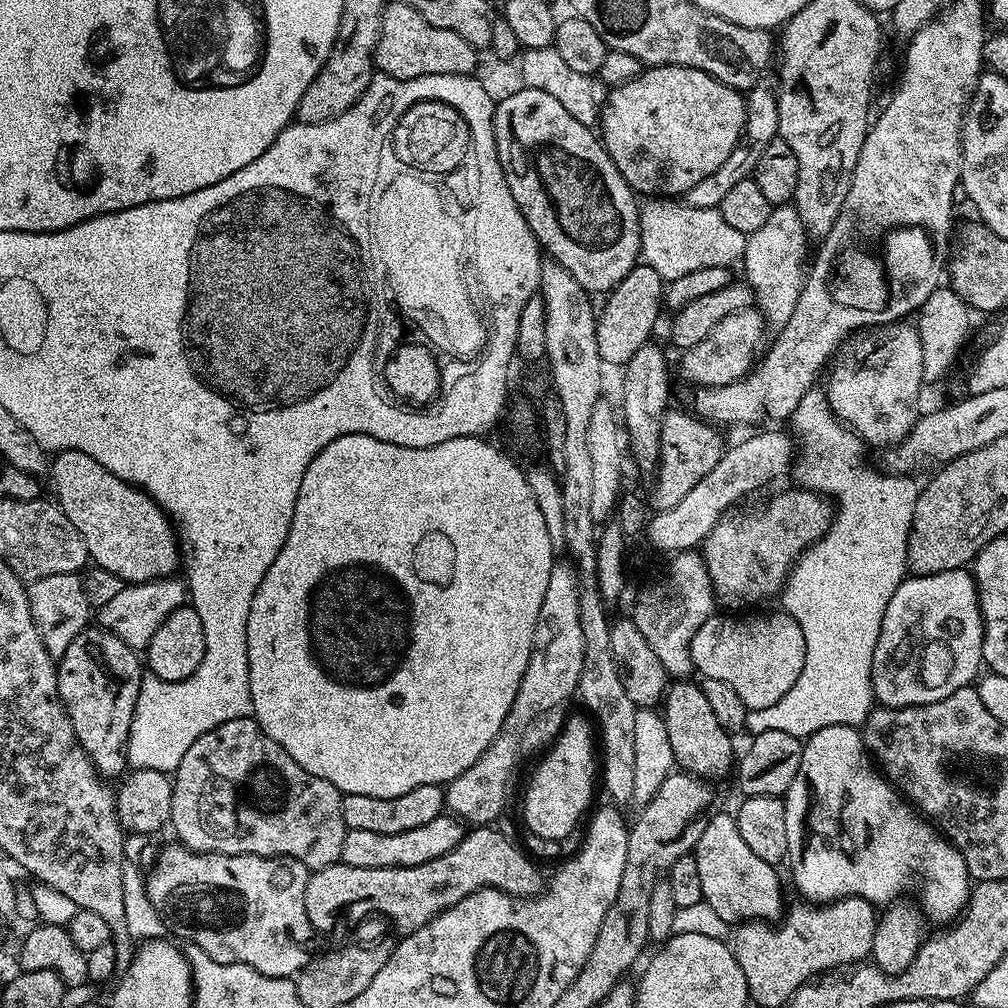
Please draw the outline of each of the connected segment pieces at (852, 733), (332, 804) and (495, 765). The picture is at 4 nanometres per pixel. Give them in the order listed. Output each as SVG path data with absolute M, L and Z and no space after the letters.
M851 724L826 726L807 737L803 745L798 774L783 797L788 843L786 864L792 867L797 890L816 906L828 906L849 897L873 906L892 906L903 892L916 887L920 891L920 904L930 919L944 925L955 921L970 901L966 862L959 850L881 775L865 749L863 735Z
M255 719L226 722L198 737L194 746L182 754L182 762L178 762L171 782L170 828L176 831L175 839L193 852L293 856L309 870L325 868L339 861L342 842L348 833L342 818L342 794L330 782L302 770L274 738L264 733Z
M564 564L553 567L550 586L546 586L546 598L542 598L542 610L538 610L538 622L534 626L532 653L524 671L518 694L500 727L494 742L450 785L451 815L461 818L472 826L488 826L504 808L508 796L508 783L512 771L520 760L520 739L532 724L535 716L551 710L555 704L568 700L579 689L584 639L580 625L580 585L575 567Z

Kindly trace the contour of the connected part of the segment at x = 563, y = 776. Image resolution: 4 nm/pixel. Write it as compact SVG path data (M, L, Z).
M587 715L584 716L572 716L565 722L560 737L553 742L552 749L533 770L532 781L524 792L523 827L538 834L538 838L567 841L566 838L575 830L580 815L589 811L592 779L595 776L597 779L598 776L598 744L594 739L593 721Z

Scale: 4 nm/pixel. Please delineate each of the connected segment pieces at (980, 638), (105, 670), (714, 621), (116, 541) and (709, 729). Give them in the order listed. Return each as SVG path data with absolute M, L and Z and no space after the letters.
M967 567L946 570L942 574L930 574L929 576L909 575L894 590L894 598L886 606L886 614L882 618L882 630L878 634L878 642L874 646L874 658L872 659L872 694L881 705L887 708L912 708L916 704L929 704L938 702L950 694L954 694L960 688L967 688L977 679L976 671L982 668L984 658L984 618L980 614L980 593L976 590L976 577Z
M81 634L66 646L66 654L58 662L56 685L72 733L89 765L101 777L119 777L128 764L128 731L142 679L142 660L116 636L88 635Z
M783 610L772 612L769 616L720 616L714 614L698 630L692 643L692 662L701 677L718 678L726 682L738 698L742 698L745 708L762 710L774 706L798 682L802 666L806 662L806 642L802 638L802 626Z
M78 450L55 453L53 460L56 461L53 464L51 461L50 472L52 468L55 503L74 522L74 530L82 534L95 567L110 570L110 574L128 584L167 580L177 575L176 567L180 564L177 529L169 513L144 488L116 476L106 466L94 462L90 454Z
M676 682L669 689L666 705L668 709L663 709L662 715L666 722L666 730L670 734L670 746L674 750L674 758L676 764L683 771L699 778L701 781L716 780L719 776L724 776L733 771L734 756L732 760L732 740L733 737L720 725L718 718L714 718L714 710L710 710L710 706L706 703L706 696L702 694L699 683L693 682Z

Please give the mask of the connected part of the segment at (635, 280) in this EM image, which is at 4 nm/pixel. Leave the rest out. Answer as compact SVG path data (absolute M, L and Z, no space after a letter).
M637 266L618 282L618 286L607 293L604 309L599 309L595 317L598 354L605 365L622 366L638 350L638 346L653 339L652 331L656 328L656 319L660 316L664 299L665 281L660 275L647 266Z

